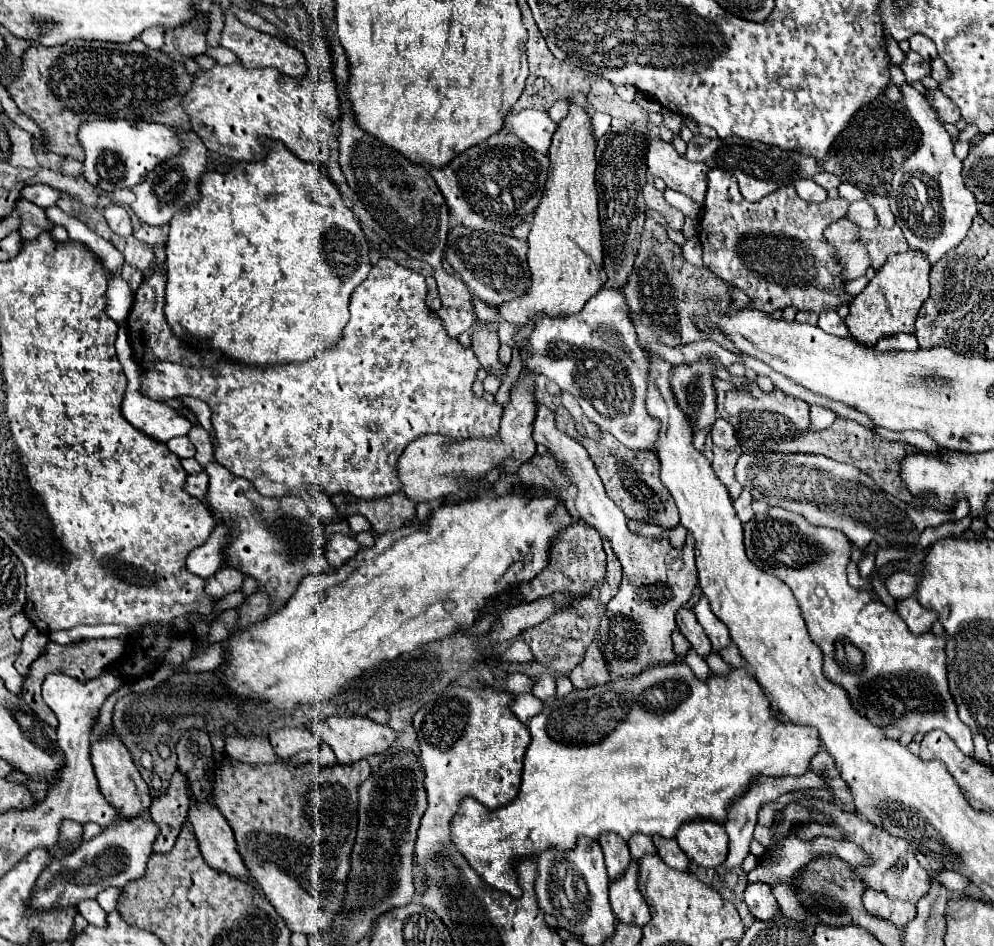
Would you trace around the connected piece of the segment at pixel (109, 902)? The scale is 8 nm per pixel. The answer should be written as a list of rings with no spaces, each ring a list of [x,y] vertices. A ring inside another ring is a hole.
[[[107,888],[107,890],[103,890],[99,896],[97,896],[97,900],[99,900],[99,904],[101,904],[101,908],[105,910],[105,912],[113,912],[115,910],[115,902],[119,900],[119,894],[121,890],[115,890],[115,888]]]

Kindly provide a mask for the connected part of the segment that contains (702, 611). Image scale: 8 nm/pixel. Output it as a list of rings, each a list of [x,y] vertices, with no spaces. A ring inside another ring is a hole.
[[[701,596],[701,600],[697,602],[695,606],[695,614],[697,614],[697,620],[699,624],[705,628],[711,644],[713,644],[713,652],[719,652],[721,648],[729,646],[731,644],[731,638],[729,638],[729,630],[727,626],[711,612],[711,606],[709,606],[709,600],[705,596]]]

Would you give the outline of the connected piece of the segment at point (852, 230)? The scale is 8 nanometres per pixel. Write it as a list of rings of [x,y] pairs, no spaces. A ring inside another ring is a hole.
[[[841,218],[833,222],[825,230],[825,238],[837,248],[837,256],[845,268],[843,274],[847,276],[847,280],[863,276],[865,270],[871,266],[867,248],[859,238],[859,226],[849,218]]]

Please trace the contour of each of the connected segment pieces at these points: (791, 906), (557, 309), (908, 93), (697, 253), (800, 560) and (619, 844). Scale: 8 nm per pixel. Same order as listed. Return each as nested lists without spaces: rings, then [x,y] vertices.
[[[779,882],[779,884],[773,884],[771,888],[773,888],[773,896],[775,896],[775,900],[781,908],[781,914],[787,916],[787,918],[795,918],[799,922],[805,922],[805,910],[801,908],[791,884]]]
[[[573,104],[569,116],[553,134],[549,150],[551,168],[543,198],[533,214],[527,260],[531,266],[531,288],[525,296],[497,308],[501,318],[513,326],[525,326],[529,318],[567,316],[579,312],[607,280],[603,270],[603,238],[597,214],[595,190],[595,140],[591,136],[587,108]]]
[[[905,84],[901,86],[901,92],[903,104],[909,108],[911,118],[923,132],[923,142],[919,150],[895,172],[887,198],[891,202],[897,226],[901,226],[909,242],[909,248],[925,252],[929,262],[935,264],[947,250],[959,246],[959,242],[967,236],[971,220],[977,214],[977,200],[963,184],[961,160],[953,154],[953,140],[937,120],[935,110],[913,86]]]
[[[697,236],[689,238],[689,240],[683,244],[683,258],[685,258],[689,264],[697,266],[697,268],[703,266],[703,260],[701,260],[701,244],[699,244]]]
[[[777,506],[769,508],[765,514],[755,514],[745,524],[745,552],[749,560],[757,568],[777,576],[791,588],[793,596],[801,606],[801,614],[807,622],[811,638],[825,654],[823,660],[825,678],[847,692],[853,708],[881,728],[899,728],[901,732],[911,732],[911,734],[917,732],[927,734],[931,730],[943,730],[963,754],[973,756],[973,734],[959,720],[957,706],[947,684],[945,636],[935,636],[933,632],[925,632],[921,636],[911,634],[901,616],[893,608],[885,606],[873,592],[851,588],[847,582],[847,564],[851,562],[851,546],[853,546],[851,540],[843,532],[835,528],[813,526],[801,514],[787,512]]]
[[[601,834],[599,844],[601,844],[603,854],[605,854],[605,864],[607,864],[609,878],[611,880],[619,878],[631,862],[627,842],[623,842],[623,838],[619,838],[617,834]]]

